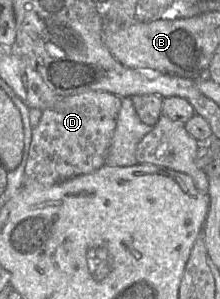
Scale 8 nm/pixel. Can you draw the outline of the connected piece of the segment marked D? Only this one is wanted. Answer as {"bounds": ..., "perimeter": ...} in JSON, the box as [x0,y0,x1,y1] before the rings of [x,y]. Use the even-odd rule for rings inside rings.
{"bounds":[22,91,120,188],"perimeter":[[[91,91],[61,98],[53,109],[42,110],[40,121],[31,132],[22,186],[45,188],[104,166],[120,107],[119,96]]]}

